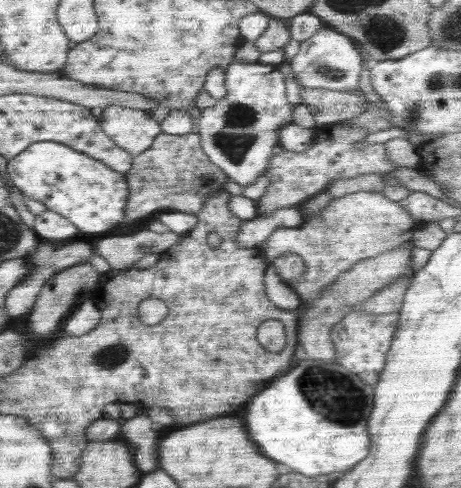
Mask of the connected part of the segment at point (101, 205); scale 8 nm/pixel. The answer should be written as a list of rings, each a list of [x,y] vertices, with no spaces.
[[[54,141],[30,144],[18,156],[8,159],[7,174],[24,195],[38,200],[45,208],[70,220],[80,232],[108,234],[123,220],[129,200],[127,178],[104,162]]]

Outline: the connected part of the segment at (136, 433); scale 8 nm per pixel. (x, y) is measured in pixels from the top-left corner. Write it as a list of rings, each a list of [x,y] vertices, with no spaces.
[[[138,415],[125,420],[121,425],[121,435],[124,435],[136,446],[132,460],[140,472],[152,472],[158,467],[158,432],[154,432],[152,420],[148,415]]]

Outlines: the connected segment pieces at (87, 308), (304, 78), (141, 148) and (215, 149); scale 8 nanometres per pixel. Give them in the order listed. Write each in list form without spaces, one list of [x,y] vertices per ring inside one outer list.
[[[91,298],[79,300],[61,327],[61,335],[83,336],[94,330],[101,319],[100,309]]]
[[[324,26],[312,37],[300,41],[298,53],[290,60],[290,68],[296,74],[300,86],[306,88],[324,88],[332,91],[350,91],[364,96],[360,86],[360,74],[363,66],[362,56],[354,40],[336,29]]]
[[[118,104],[106,106],[99,122],[104,134],[133,157],[148,150],[153,140],[162,132],[160,123],[147,111]]]
[[[232,58],[230,66],[224,73],[226,96],[218,100],[214,106],[201,109],[196,132],[200,136],[200,146],[210,162],[215,164],[240,186],[254,184],[258,176],[266,174],[270,157],[280,148],[280,129],[286,123],[292,123],[294,106],[288,104],[284,85],[284,74],[279,71],[280,64],[244,63]]]

